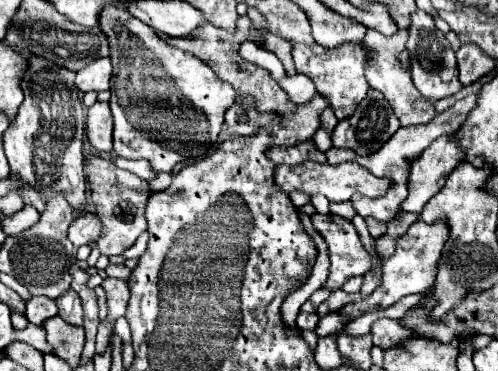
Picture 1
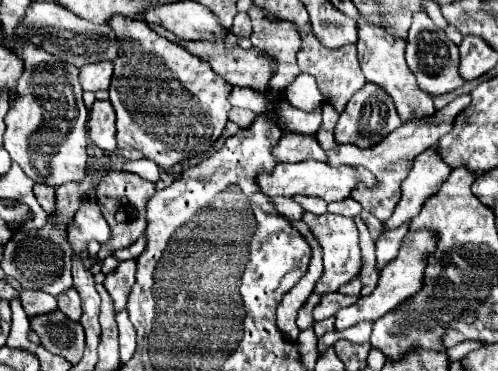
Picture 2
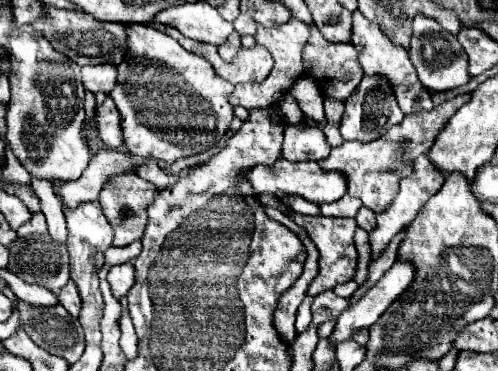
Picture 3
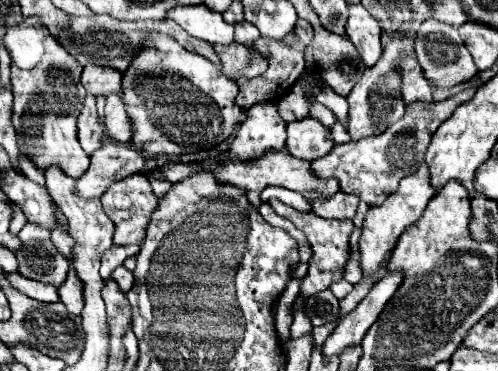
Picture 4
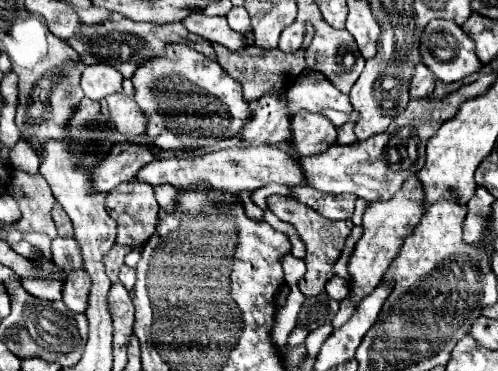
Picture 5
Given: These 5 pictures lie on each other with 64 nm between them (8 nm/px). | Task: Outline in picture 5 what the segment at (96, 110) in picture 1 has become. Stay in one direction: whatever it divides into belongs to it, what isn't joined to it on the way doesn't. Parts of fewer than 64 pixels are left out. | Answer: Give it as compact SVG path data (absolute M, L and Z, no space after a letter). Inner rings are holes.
M124 80L124 88L120 94L106 96L110 108L110 124L118 128L128 140L136 136L144 136L148 126L148 116L138 108L134 100L134 86L132 80Z

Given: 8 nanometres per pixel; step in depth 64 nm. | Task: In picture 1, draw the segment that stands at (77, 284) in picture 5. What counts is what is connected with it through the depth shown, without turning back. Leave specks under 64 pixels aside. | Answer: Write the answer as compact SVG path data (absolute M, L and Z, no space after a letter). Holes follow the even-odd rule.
M74 290L64 292L62 296L56 298L56 304L60 308L60 316L74 326L82 326L82 306L80 306L80 296L76 296Z

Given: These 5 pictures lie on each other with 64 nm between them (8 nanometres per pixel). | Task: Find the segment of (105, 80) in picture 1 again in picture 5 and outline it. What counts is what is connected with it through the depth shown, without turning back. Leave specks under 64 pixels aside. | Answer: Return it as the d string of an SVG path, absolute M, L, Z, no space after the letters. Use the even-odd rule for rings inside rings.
M94 64L82 72L82 90L90 100L122 92L122 74L108 64Z

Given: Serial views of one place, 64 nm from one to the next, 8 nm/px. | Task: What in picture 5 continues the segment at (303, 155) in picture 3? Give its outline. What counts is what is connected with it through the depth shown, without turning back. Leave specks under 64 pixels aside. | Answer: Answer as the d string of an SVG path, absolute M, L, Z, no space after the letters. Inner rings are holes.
M306 110L292 118L292 134L300 154L316 154L336 142L336 126L326 116Z

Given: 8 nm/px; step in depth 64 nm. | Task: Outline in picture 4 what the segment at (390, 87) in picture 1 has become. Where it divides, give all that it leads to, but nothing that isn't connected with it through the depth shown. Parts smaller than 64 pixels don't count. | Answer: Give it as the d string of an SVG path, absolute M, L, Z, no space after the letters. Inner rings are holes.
M350 4L350 18L346 22L346 34L354 42L362 62L366 66L376 64L376 60L382 54L382 46L380 46L382 28L362 4ZM406 60L402 66L402 96L404 102L416 102L416 100L426 100L432 102L432 82L424 76L424 70L416 60Z

